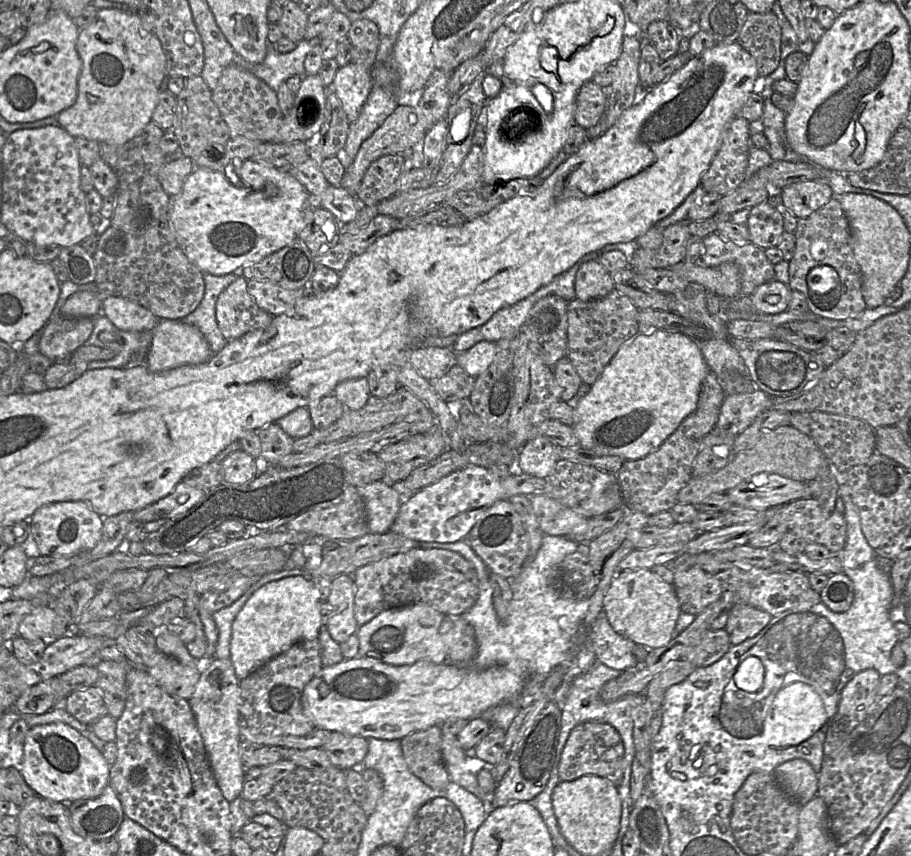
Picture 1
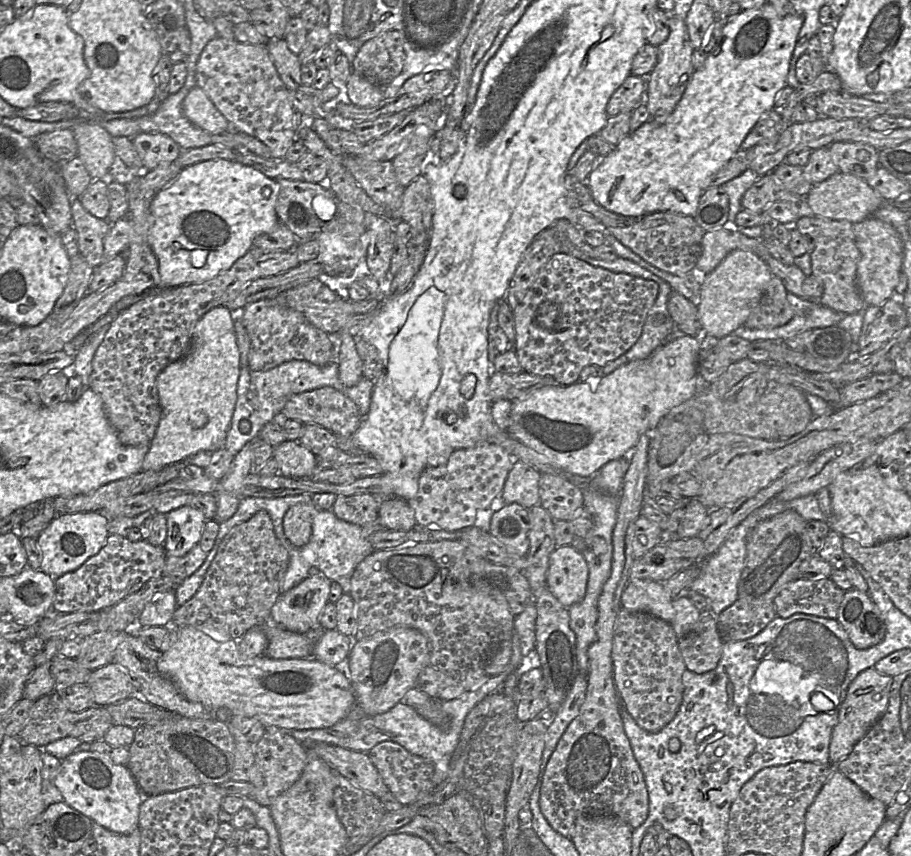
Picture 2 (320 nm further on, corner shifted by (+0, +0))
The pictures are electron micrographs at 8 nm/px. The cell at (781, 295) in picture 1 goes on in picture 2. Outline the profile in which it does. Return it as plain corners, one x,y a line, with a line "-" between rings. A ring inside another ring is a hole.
734,250
709,274
702,277
697,304
703,334
718,339
744,326
760,302
773,274
767,263
751,251

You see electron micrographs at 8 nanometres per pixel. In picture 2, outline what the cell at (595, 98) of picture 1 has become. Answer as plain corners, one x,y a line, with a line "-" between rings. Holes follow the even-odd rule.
630,75
610,97
606,106
608,118
622,112
632,112
640,103
645,102
646,84
644,77

